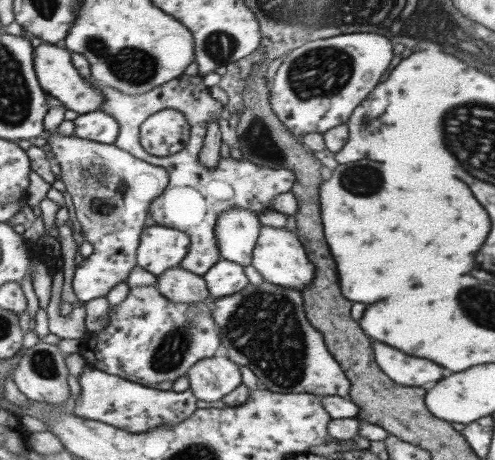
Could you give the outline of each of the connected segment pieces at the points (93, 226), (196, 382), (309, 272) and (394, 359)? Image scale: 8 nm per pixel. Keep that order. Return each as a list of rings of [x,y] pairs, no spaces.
[[[52,131],[50,136],[49,154],[51,160],[60,165],[60,180],[64,182],[67,191],[71,194],[77,218],[82,223],[82,232],[78,238],[86,238],[93,245],[93,253],[76,266],[73,277],[73,290],[78,300],[87,303],[93,298],[107,295],[118,284],[127,281],[130,271],[136,265],[136,253],[142,237],[142,229],[146,228],[145,219],[148,215],[150,203],[163,193],[169,183],[168,170],[150,165],[141,159],[135,158],[132,153],[126,152],[114,145],[102,144],[78,138],[76,135],[62,135],[60,131]]]
[[[222,356],[199,361],[186,376],[193,396],[204,402],[222,400],[243,384],[239,366]]]
[[[260,226],[260,234],[258,234],[256,246],[252,250],[251,265],[260,272],[266,282],[282,286],[282,288],[298,290],[299,293],[306,286],[310,286],[310,282],[314,280],[314,263],[308,258],[304,245],[300,242],[296,232],[284,227]]]
[[[373,340],[375,362],[391,381],[406,387],[428,387],[444,379],[444,368]]]

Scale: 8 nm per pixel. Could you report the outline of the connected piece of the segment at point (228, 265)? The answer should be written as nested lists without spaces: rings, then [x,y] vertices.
[[[224,259],[214,264],[202,277],[215,298],[224,298],[244,290],[249,283],[242,265]]]

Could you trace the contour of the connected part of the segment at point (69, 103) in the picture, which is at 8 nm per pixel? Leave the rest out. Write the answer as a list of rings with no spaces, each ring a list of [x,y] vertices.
[[[43,42],[34,48],[34,70],[42,90],[48,95],[54,96],[62,102],[64,108],[74,110],[79,114],[100,111],[104,95],[102,91],[98,91],[92,86],[91,78],[82,77],[78,69],[74,67],[72,62],[72,52],[64,47],[64,45],[54,45]]]

